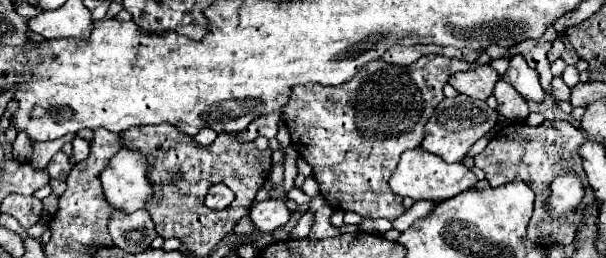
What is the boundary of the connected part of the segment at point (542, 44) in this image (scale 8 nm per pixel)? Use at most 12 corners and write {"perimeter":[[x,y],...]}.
{"perimeter":[[553,27],[541,39],[507,49],[505,57],[523,55],[541,75],[541,87],[551,87],[547,51],[557,33]]}

